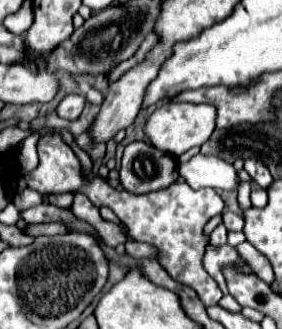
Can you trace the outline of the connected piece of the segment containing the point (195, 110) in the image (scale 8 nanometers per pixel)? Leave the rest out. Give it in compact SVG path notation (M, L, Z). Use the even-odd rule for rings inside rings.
M165 102L161 104L151 118L145 124L145 134L149 136L149 142L163 150L165 154L171 154L179 158L183 152L187 152L193 146L201 146L209 140L209 136L215 130L215 118L217 110L211 104L189 104L189 102Z

